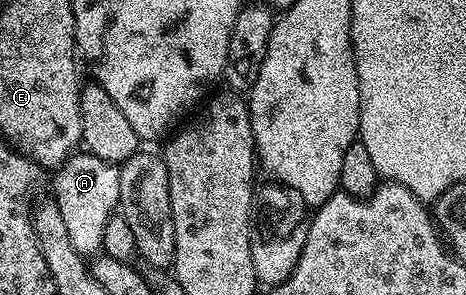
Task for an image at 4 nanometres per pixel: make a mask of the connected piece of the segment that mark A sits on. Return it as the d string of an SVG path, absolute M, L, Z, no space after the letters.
M77 153L62 164L54 175L53 201L61 209L61 218L65 220L69 238L73 240L73 249L85 257L94 256L102 248L105 225L119 206L119 167L101 161L101 157L90 153Z

